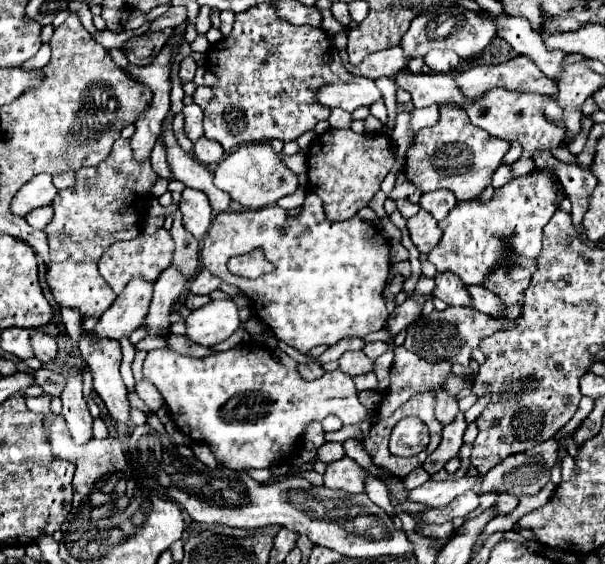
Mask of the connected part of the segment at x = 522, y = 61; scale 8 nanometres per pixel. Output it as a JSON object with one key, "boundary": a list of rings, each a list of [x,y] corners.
{"boundary":[[[517,57],[517,59],[511,59],[507,63],[499,63],[499,65],[477,65],[477,67],[471,67],[463,73],[457,75],[457,87],[461,89],[461,93],[471,101],[471,99],[481,99],[487,91],[495,89],[495,87],[503,87],[503,89],[509,89],[509,91],[521,91],[521,93],[539,93],[539,95],[549,95],[553,97],[555,91],[557,91],[557,83],[549,77],[545,77],[537,67],[535,63],[531,63],[531,59],[527,57]]]}

